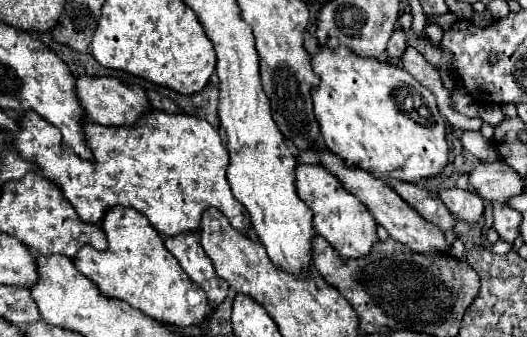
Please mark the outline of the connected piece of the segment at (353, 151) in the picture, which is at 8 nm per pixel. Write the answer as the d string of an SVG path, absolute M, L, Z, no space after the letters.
M321 47L313 57L313 71L321 79L319 87L315 87L311 95L323 139L327 147L349 167L365 169L381 181L399 179L415 183L419 179L441 175L441 171L449 163L449 145L445 139L447 123L435 105L433 93L425 89L411 73L391 63L357 57L345 47L339 47L337 51Z

